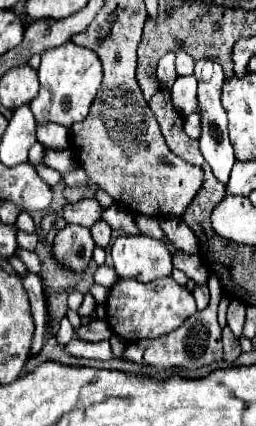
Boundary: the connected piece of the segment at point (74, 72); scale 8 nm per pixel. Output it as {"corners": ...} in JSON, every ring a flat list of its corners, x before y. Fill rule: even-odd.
{"corners":[[69,40,57,48,45,50,41,54,41,66,37,72,41,90,29,106,39,124,53,122,71,128,75,122,83,122,89,116,89,110,103,80,103,66,97,54,93,54,93,50,77,46]]}

